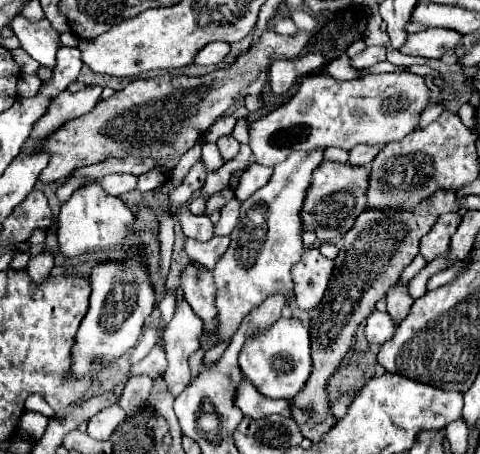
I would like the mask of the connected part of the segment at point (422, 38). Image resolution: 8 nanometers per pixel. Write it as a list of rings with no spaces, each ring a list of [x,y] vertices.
[[[425,29],[407,37],[405,45],[399,49],[405,55],[421,55],[427,59],[439,59],[447,49],[459,45],[461,35],[451,29]]]

